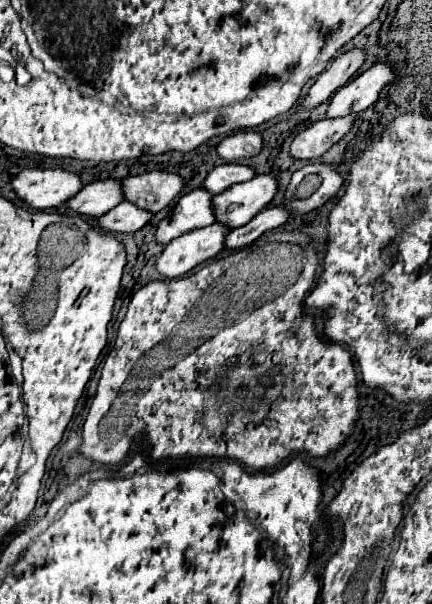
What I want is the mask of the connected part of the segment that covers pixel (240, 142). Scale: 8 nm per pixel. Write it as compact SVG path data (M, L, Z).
M240 129L240 133L228 135L218 145L220 157L224 157L224 161L228 161L228 163L240 161L240 159L250 159L250 157L258 155L260 149L262 149L260 133L248 131L248 129Z

